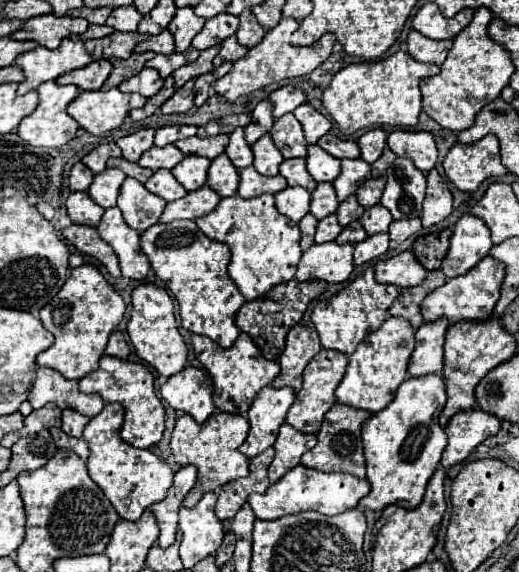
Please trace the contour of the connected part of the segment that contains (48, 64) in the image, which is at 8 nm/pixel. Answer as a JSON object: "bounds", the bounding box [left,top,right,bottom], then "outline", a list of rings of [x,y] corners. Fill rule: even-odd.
{"bounds":[16,39,94,95],"outline":[[[64,39],[62,45],[54,51],[36,47],[34,51],[22,53],[16,57],[16,65],[24,71],[24,81],[18,87],[18,95],[26,95],[32,89],[38,89],[38,85],[46,81],[56,81],[60,75],[86,67],[94,59],[90,53],[86,53],[82,41]]]}

